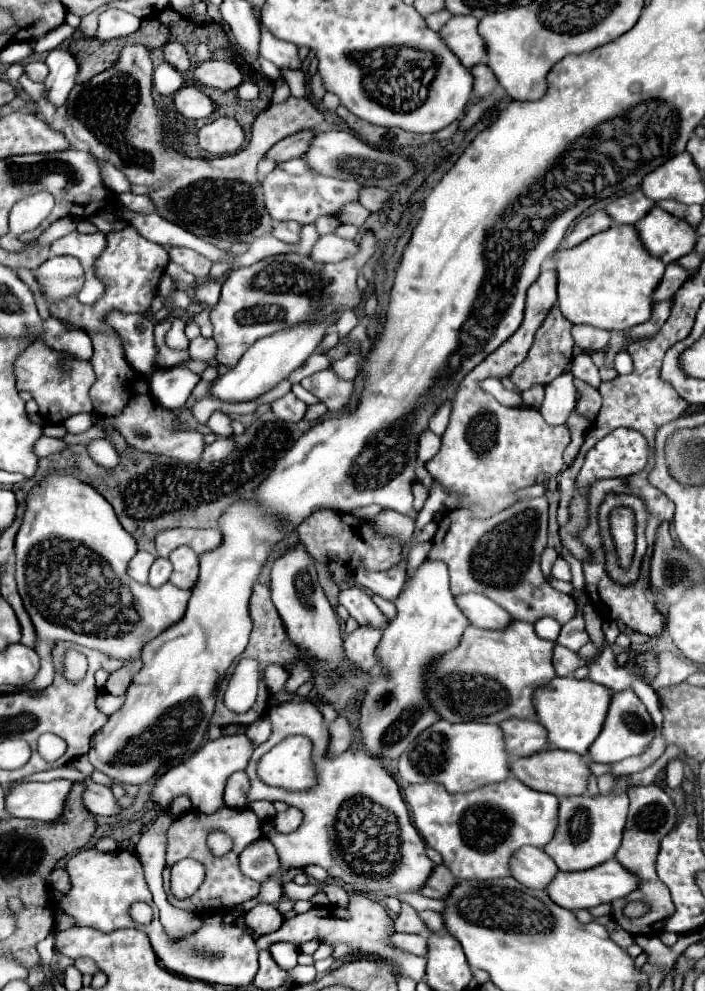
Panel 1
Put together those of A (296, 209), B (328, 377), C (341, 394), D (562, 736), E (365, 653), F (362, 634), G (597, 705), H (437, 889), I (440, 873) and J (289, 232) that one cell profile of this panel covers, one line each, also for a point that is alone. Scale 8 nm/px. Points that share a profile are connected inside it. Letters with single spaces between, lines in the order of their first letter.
A
B C
D G
E F
H I
J

